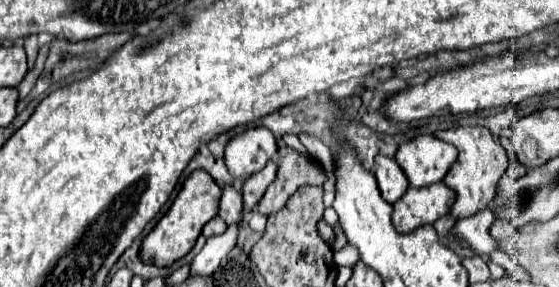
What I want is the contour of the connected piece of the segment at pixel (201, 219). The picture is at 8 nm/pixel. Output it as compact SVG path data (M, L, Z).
M193 171L185 179L183 189L175 197L175 201L169 207L169 211L161 217L161 221L143 239L141 251L139 251L139 259L143 263L147 263L147 265L169 267L175 261L179 261L181 257L185 257L193 249L197 237L201 235L203 225L217 215L219 201L221 201L221 193L223 193L221 187L215 183L215 179L211 175L207 175L205 171Z

